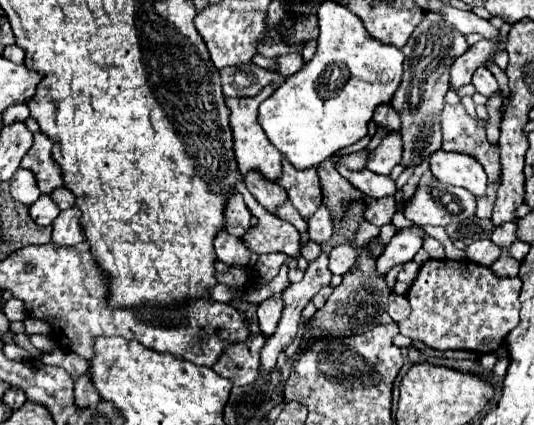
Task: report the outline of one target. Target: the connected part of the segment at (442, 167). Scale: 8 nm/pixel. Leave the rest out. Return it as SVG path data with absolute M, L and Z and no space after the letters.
M433 152L431 154L431 172L433 176L451 186L461 186L475 196L485 196L487 192L487 174L483 166L469 154L457 152Z

